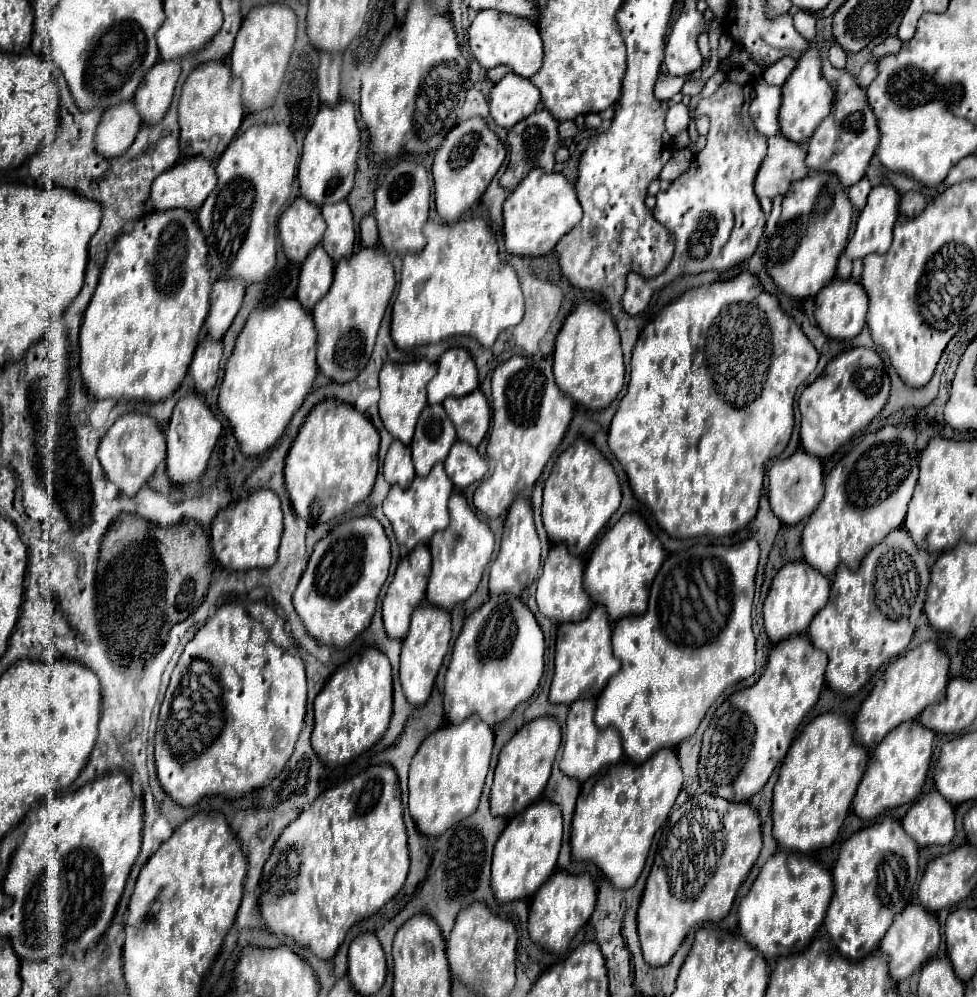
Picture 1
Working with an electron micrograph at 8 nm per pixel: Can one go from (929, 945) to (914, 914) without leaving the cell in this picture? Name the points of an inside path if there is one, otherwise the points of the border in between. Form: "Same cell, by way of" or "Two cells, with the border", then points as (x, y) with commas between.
Same cell, by way of (936, 937)

